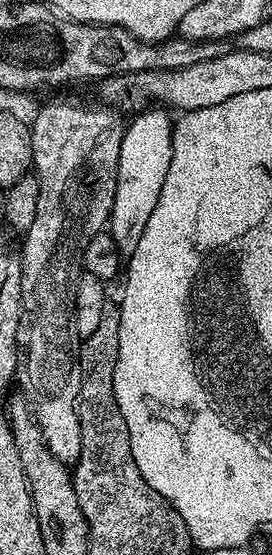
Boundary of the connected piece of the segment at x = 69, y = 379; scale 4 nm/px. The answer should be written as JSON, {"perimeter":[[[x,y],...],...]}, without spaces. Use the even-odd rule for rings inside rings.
{"perimeter":[[[51,102],[43,106],[35,114],[35,119],[30,119],[31,143],[33,144],[33,160],[31,161],[33,173],[39,177],[39,195],[37,196],[37,217],[33,224],[22,235],[21,249],[23,251],[23,271],[21,272],[21,320],[17,328],[17,344],[19,345],[19,372],[17,386],[28,404],[31,405],[33,416],[41,428],[41,436],[45,436],[45,444],[49,444],[49,452],[57,456],[57,460],[74,464],[79,459],[81,452],[81,424],[79,423],[79,389],[81,388],[81,364],[79,363],[80,336],[75,327],[75,293],[79,283],[79,275],[83,270],[83,253],[93,240],[93,236],[100,233],[108,225],[113,208],[113,196],[117,188],[117,160],[121,156],[121,140],[125,129],[125,118],[115,106],[100,104],[90,106],[87,102]]]}

